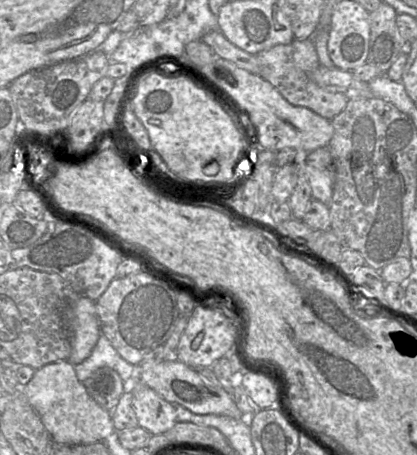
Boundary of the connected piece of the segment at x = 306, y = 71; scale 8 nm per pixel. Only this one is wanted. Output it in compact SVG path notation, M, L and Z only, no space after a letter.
M294 39L289 44L275 45L255 56L259 76L269 82L291 105L307 108L330 121L346 107L348 99L343 94L325 91L311 80L311 73L320 66L312 39Z

